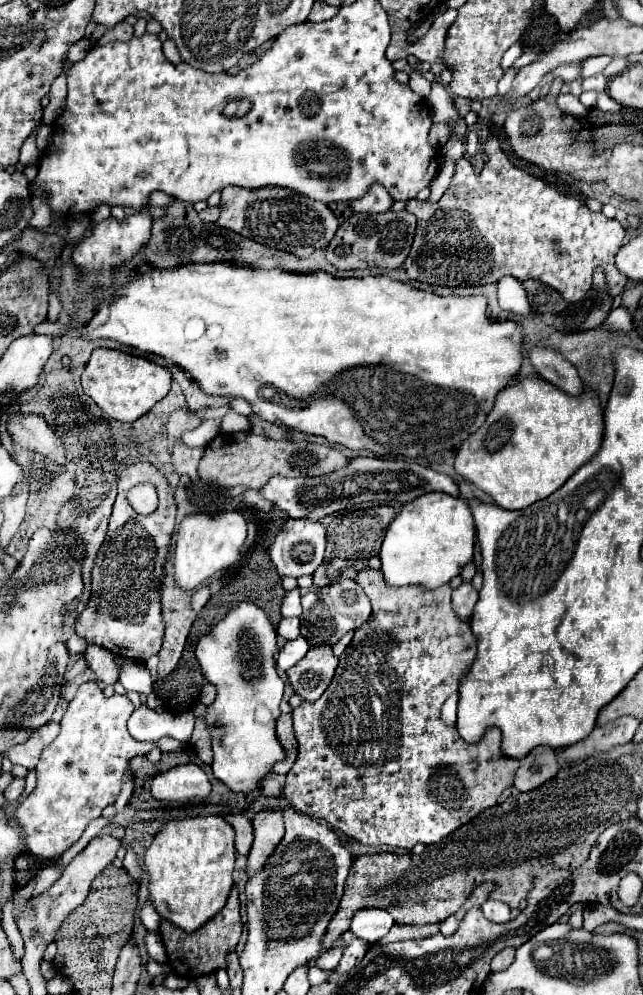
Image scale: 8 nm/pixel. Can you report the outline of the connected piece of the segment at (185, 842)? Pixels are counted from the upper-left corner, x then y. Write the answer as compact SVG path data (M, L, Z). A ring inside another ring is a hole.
M210 813L166 821L144 855L150 899L160 917L172 921L186 933L202 927L224 907L228 899L234 883L234 861L234 829L222 815Z

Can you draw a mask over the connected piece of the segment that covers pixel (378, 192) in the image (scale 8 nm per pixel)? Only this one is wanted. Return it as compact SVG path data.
M372 185L362 199L350 201L350 207L356 213L386 213L392 203L392 197L384 191L382 185Z

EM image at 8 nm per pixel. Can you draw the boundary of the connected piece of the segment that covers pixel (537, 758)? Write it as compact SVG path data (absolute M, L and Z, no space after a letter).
M538 745L526 757L520 759L520 767L514 775L514 787L518 791L530 791L540 787L544 781L552 779L558 773L560 765L556 751L552 747Z

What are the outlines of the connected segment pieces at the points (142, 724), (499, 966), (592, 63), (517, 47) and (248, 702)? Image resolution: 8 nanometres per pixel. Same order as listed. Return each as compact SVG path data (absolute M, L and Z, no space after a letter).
M140 705L128 719L128 731L136 741L158 741L172 737L188 742L194 729L194 715L191 711L158 713L148 705Z
M506 947L504 951L500 951L500 953L492 959L492 971L508 969L510 963L514 963L514 955L516 955L516 949L514 949L514 947Z
M600 55L600 57L590 57L582 63L582 79L594 75L594 73L600 73L608 63L612 61L612 57L606 57L606 55Z
M514 43L506 53L504 53L504 57L502 57L502 67L504 69L508 69L520 55L524 53L524 49L522 49L522 45L520 43Z
M242 601L232 607L222 621L218 621L208 635L196 645L196 657L200 659L200 669L204 677L216 687L216 699L206 709L206 725L212 735L212 771L216 779L226 783L236 793L248 793L258 787L258 781L272 769L272 765L284 759L284 751L276 739L276 719L280 715L280 701L284 691L284 681L276 673L276 629L268 615L250 601Z

